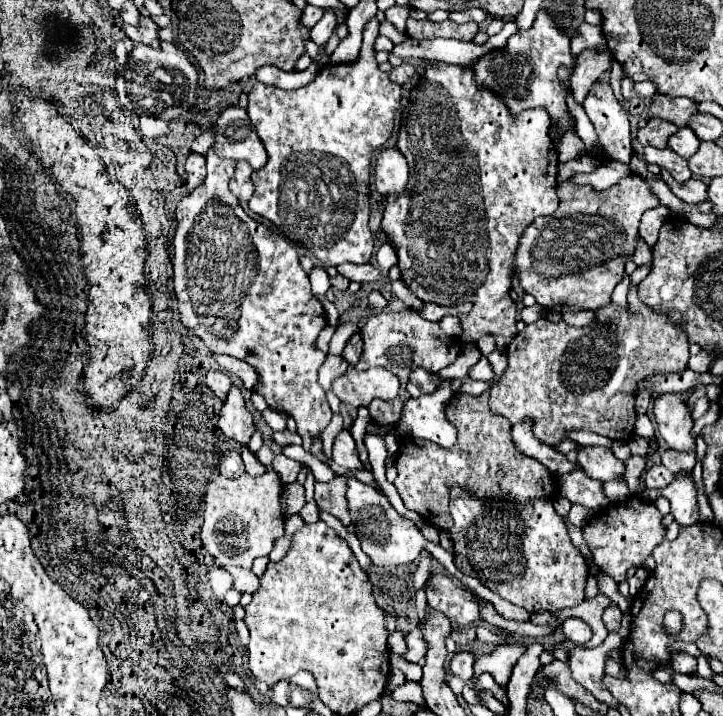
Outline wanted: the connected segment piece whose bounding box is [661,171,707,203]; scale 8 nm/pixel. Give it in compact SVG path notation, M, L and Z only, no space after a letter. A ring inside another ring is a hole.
M661 171L661 177L669 185L671 193L685 203L701 203L707 197L707 185L701 179L689 179L685 183L677 183L667 171Z

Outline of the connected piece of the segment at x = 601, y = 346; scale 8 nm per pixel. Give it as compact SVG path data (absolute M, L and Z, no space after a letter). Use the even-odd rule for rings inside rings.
M635 285L629 287L627 305L631 315L617 315L615 311L619 307L609 303L609 307L595 311L595 321L589 327L581 329L569 327L561 321L553 323L545 317L527 325L513 337L505 351L509 363L499 383L491 387L491 409L507 417L511 423L533 419L533 435L547 445L559 443L573 429L589 429L613 441L627 441L633 435L633 425L637 419L633 407L637 383L653 373L685 371L689 359L689 343L685 331L681 329L681 315L675 311L669 311L669 315L653 311L641 303Z

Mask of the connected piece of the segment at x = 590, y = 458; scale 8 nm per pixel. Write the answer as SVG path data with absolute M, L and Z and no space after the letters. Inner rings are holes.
M577 445L577 463L591 479L599 479L599 481L623 479L625 465L611 453L611 449L597 447L597 445L591 447Z

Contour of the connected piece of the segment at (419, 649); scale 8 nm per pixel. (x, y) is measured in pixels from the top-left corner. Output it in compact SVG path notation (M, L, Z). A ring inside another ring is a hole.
M419 627L411 629L405 635L405 643L407 643L407 651L401 657L409 663L423 663L423 659L427 655L427 645L425 645L425 637L421 635Z

